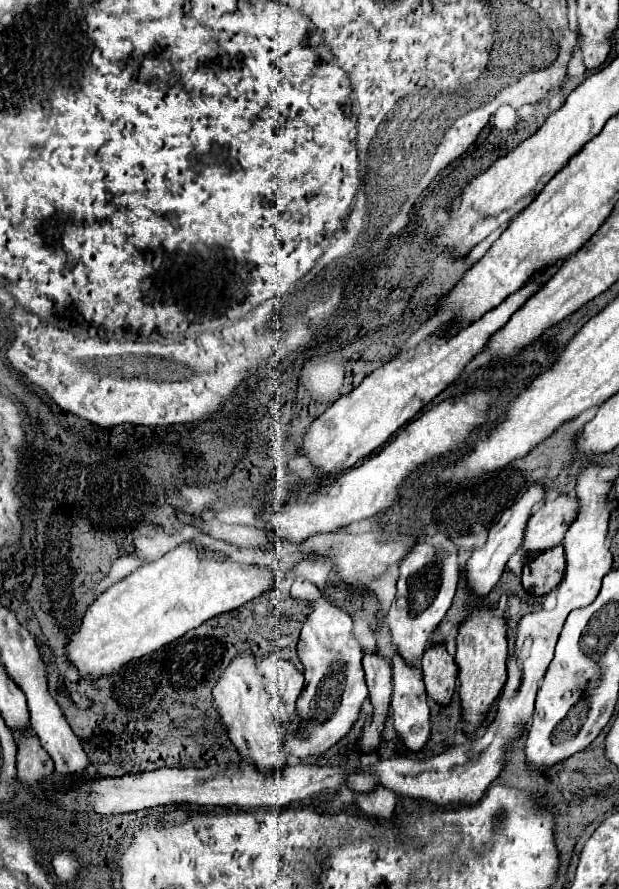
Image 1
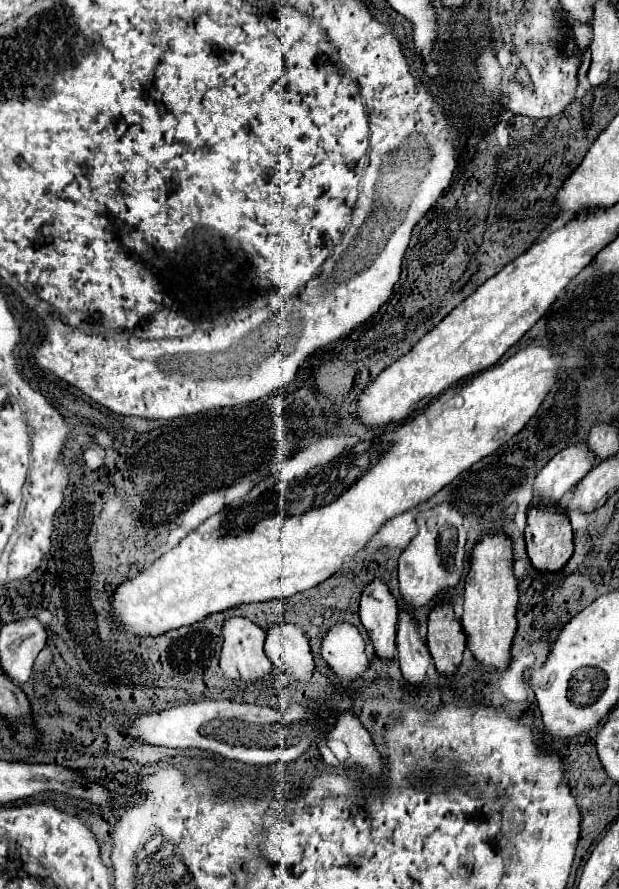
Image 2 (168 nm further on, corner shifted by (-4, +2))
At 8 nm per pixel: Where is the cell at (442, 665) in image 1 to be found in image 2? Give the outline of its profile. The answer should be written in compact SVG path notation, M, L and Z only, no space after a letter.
M449 602L437 604L429 612L427 646L439 672L453 674L457 670L467 646L467 636Z

